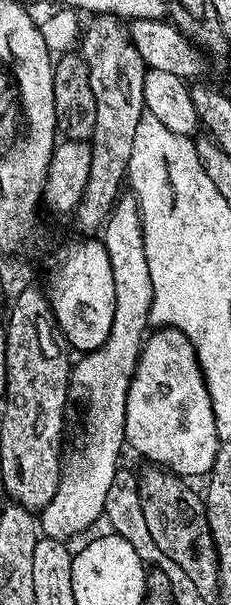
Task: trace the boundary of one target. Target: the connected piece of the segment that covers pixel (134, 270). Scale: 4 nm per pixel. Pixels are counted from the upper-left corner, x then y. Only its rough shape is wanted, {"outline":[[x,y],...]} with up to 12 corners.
{"outline":[[139,201],[101,230],[113,328],[71,368],[84,452],[41,511],[71,540],[104,517],[120,469],[125,404],[151,321]]}

